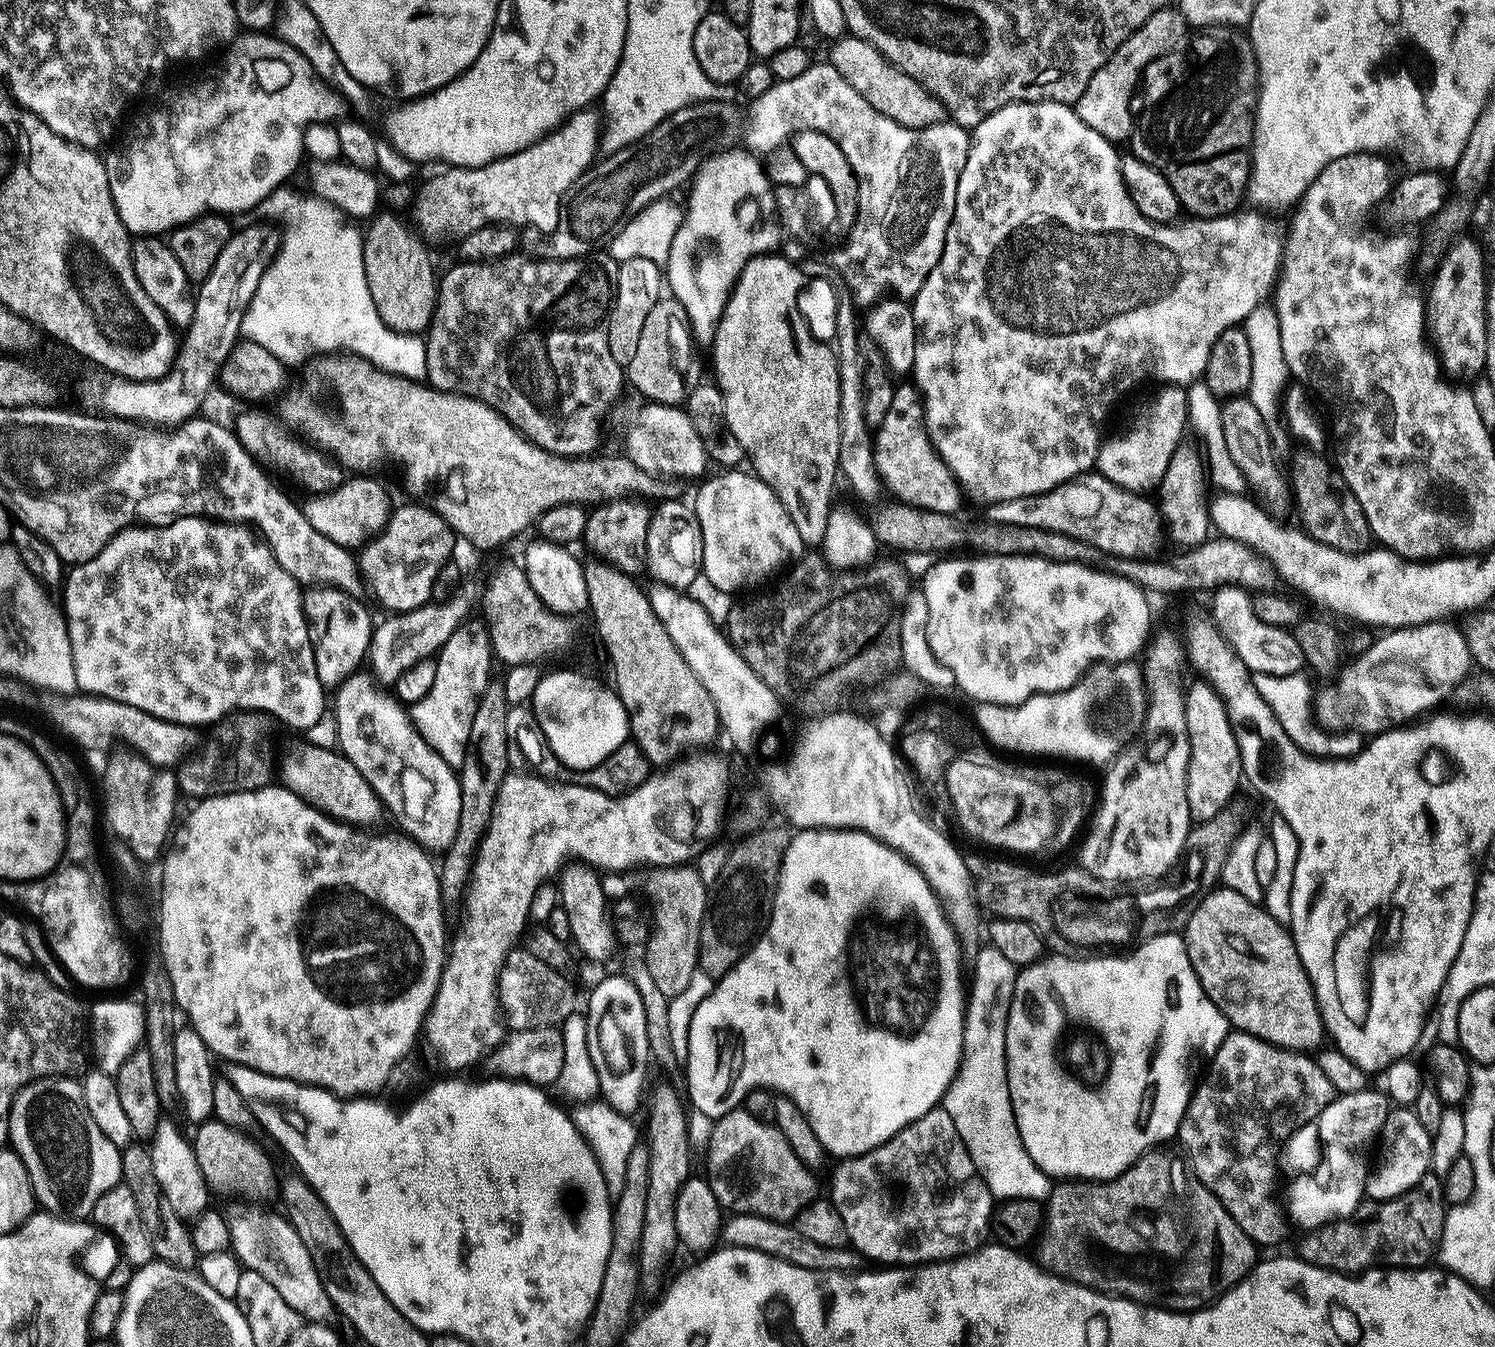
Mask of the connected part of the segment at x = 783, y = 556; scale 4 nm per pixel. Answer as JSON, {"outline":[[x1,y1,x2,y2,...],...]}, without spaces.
{"outline":[[724,470,713,480,705,479,694,503,702,530,702,573,719,590,731,594,750,587,755,580,766,579,779,564,791,565,798,556,796,544,801,541,774,490,751,471,740,471,744,470]]}

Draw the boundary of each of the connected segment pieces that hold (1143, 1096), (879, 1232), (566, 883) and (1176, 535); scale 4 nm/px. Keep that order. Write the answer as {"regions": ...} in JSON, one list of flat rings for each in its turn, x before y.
{"regions":[[[1167,932,1161,936,1150,938,1146,943,1140,944,1137,948,1131,949,1127,954,1096,954,1089,958,1077,958,1074,956,1061,956,1059,954,1048,954,1043,958,1035,960,1027,968,1021,968,1016,974,1016,985,1014,986,1014,998,1010,1002,1010,1018,1006,1022,1006,1078,1010,1086,1010,1102,1014,1110,1014,1118,1018,1122,1018,1134,1022,1134,1022,1146,1026,1146,1026,1154,1034,1158,1034,1166,1042,1171,1049,1178,1055,1178,1060,1182,1099,1182,1102,1180,1112,1180,1120,1176,1135,1161,1140,1159,1145,1152,1151,1152,1157,1146,1164,1146,1168,1139,1175,1137,1180,1131,1180,1123,1186,1114,1188,1099,1192,1096,1194,1087,1194,1076,1192,1080,1192,1059,1201,1052,1204,1058,1210,1058,1222,1046,1222,1042,1227,1038,1230,1025,1226,1017,1210,1002,1210,998,1202,990,1198,974,1194,974,1194,966,1190,962,1188,945,1185,944,1183,935,1175,932]],[[942,1106,931,1108,874,1150,837,1164,832,1172,832,1205,846,1222,848,1244,866,1259,877,1260,877,1265,955,1260,985,1243,994,1197,977,1176,958,1129]],[[575,863,565,867,558,878,558,891,560,893,559,907,566,910,566,918,570,918,572,931,571,943,576,944,575,951,588,960,608,960,618,949,616,930,612,925,610,899,604,893,604,884,601,873,583,865]],[[1181,446,1174,450,1174,454,1170,458,1170,466,1166,466,1166,474,1158,489,1158,495,1160,495,1160,504,1158,500,1159,519,1160,516,1164,519,1164,528,1168,531,1169,538,1177,544,1180,550,1197,548,1210,536,1209,511,1206,509,1206,497,1204,498,1201,493,1204,484,1206,486,1206,465,1203,455,1195,447,1193,448]]]}

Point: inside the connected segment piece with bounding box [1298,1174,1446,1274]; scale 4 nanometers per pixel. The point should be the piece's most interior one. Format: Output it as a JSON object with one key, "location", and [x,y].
{"location":[1404,1232]}

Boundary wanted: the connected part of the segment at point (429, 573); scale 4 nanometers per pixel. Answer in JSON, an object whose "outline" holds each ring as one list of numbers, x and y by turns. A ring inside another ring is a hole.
{"outline":[[411,502,393,507,388,520,384,527,367,541,358,552,358,571,372,587,372,596,381,604,382,607,388,608,389,613,409,612,415,608,420,608,433,599,432,587,438,572,442,566,453,559,458,537,452,531,450,525,441,518,439,514,432,511,431,508,420,502]]}

